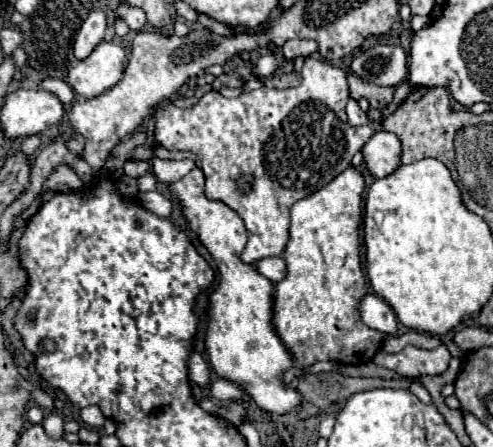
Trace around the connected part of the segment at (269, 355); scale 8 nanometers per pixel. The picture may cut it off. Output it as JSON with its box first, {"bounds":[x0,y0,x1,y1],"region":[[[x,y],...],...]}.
{"bounds":[169,169,301,413],"region":[[[193,169],[187,177],[169,185],[169,193],[177,199],[183,217],[201,245],[211,253],[217,265],[217,283],[209,295],[207,315],[207,333],[205,333],[205,351],[213,371],[239,383],[247,395],[265,411],[271,413],[289,413],[299,407],[301,395],[297,389],[285,389],[279,375],[293,365],[293,357],[285,353],[285,345],[277,341],[273,325],[269,321],[269,289],[273,283],[267,277],[261,277],[253,265],[245,265],[239,259],[241,249],[247,243],[247,229],[233,209],[221,201],[209,201],[205,197],[205,177],[201,169]]]}

